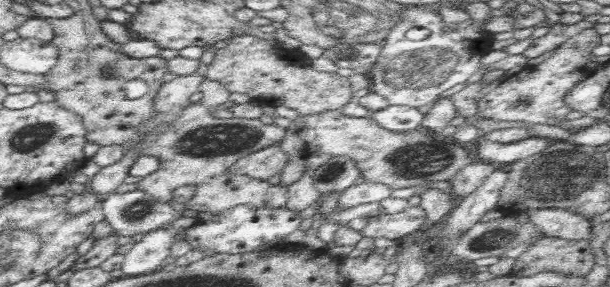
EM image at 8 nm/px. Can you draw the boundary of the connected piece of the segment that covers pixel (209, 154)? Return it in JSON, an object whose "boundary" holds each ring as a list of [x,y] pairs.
{"boundary":[[[204,78],[199,84],[199,90],[203,92],[203,97],[194,103],[189,103],[186,109],[181,111],[173,124],[167,124],[163,128],[157,129],[159,136],[149,137],[142,141],[139,145],[145,146],[140,149],[143,156],[153,156],[159,161],[157,172],[153,172],[151,176],[143,178],[137,182],[137,189],[143,190],[146,194],[153,196],[159,203],[167,205],[175,205],[173,192],[180,187],[199,184],[205,182],[207,178],[215,178],[219,176],[223,170],[231,168],[237,160],[241,160],[245,156],[249,156],[258,150],[273,146],[273,144],[281,143],[288,130],[280,128],[277,125],[267,125],[259,120],[249,120],[248,118],[237,118],[226,114],[213,115],[209,108],[225,105],[228,102],[230,92],[220,83]]]}

